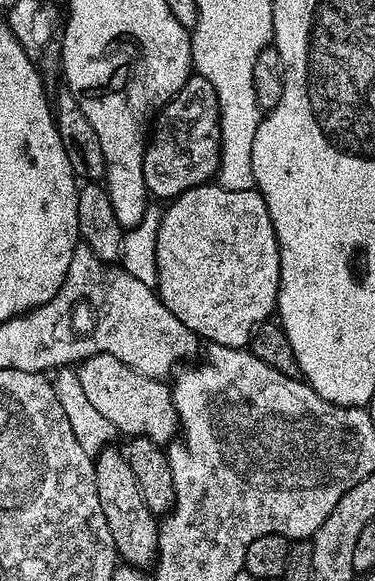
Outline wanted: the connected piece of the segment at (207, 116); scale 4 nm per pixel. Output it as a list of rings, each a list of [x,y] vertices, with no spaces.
[[[196,72],[175,90],[173,98],[159,109],[152,122],[144,152],[144,184],[147,195],[173,200],[193,186],[205,186],[217,175],[222,137],[220,136],[220,112],[216,100],[216,88]]]

